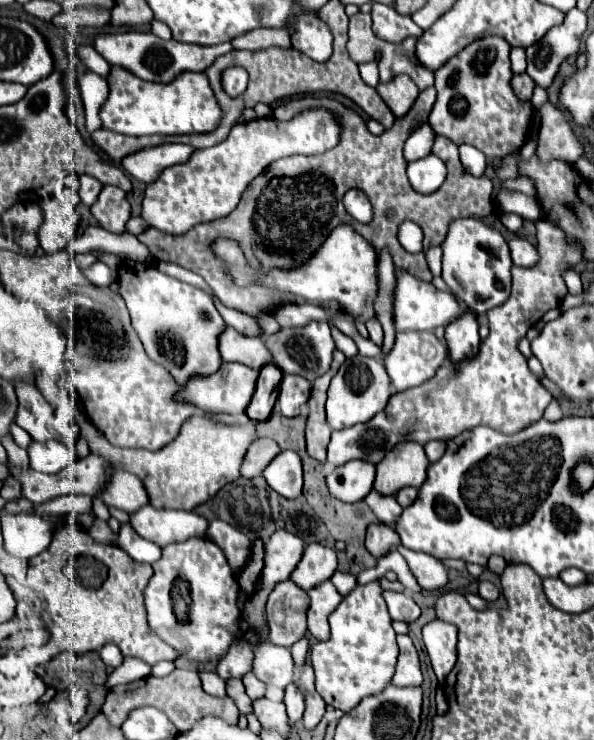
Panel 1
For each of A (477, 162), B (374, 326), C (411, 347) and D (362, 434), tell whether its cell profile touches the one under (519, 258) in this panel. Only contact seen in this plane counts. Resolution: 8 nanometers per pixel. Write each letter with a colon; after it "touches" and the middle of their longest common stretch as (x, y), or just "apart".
A: apart
B: apart
C: apart
D: touches (534, 264)

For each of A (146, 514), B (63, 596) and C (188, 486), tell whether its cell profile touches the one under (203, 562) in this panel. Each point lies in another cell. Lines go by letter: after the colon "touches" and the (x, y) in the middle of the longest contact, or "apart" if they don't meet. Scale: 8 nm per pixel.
A: touches (184, 540)
B: touches (148, 622)
C: apart

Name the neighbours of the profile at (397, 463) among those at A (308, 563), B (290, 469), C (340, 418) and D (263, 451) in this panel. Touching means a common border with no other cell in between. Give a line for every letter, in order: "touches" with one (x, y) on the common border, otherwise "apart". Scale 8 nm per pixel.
A: apart
B: apart
C: apart
D: apart

